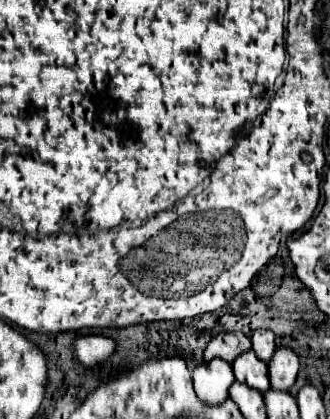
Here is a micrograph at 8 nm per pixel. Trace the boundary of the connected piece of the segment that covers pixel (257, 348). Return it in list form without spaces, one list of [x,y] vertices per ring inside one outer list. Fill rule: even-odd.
[[[258,329],[258,331],[254,331],[254,335],[252,335],[252,349],[258,355],[258,359],[268,363],[270,357],[274,355],[274,349],[276,349],[276,345],[274,345],[274,333],[270,329]]]

